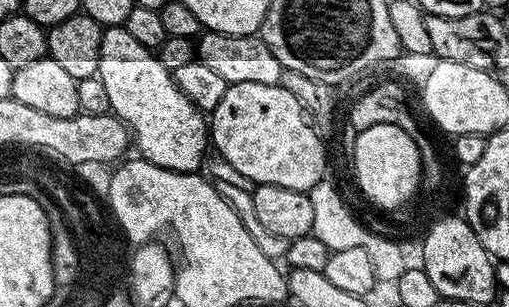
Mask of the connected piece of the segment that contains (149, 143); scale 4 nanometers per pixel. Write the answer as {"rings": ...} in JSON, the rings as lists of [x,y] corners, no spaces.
{"rings":[[[108,26],[101,36],[101,56],[99,57],[99,73],[97,75],[101,84],[105,84],[111,113],[127,127],[130,141],[137,149],[138,157],[145,162],[151,162],[154,166],[160,166],[166,170],[176,170],[182,174],[189,174],[200,169],[203,162],[203,153],[209,150],[209,122],[204,111],[199,110],[177,88],[175,75],[161,64],[161,60],[152,51],[147,50],[129,32],[121,26]]]}

